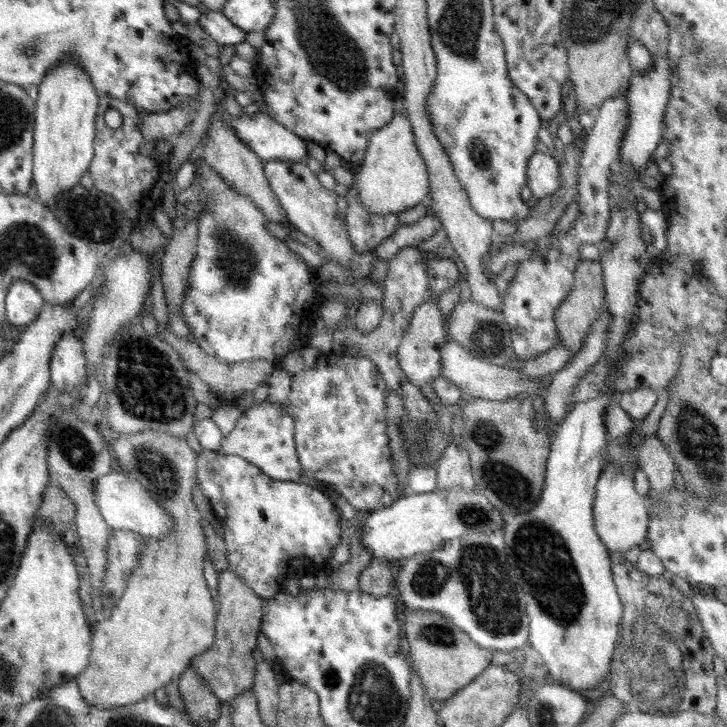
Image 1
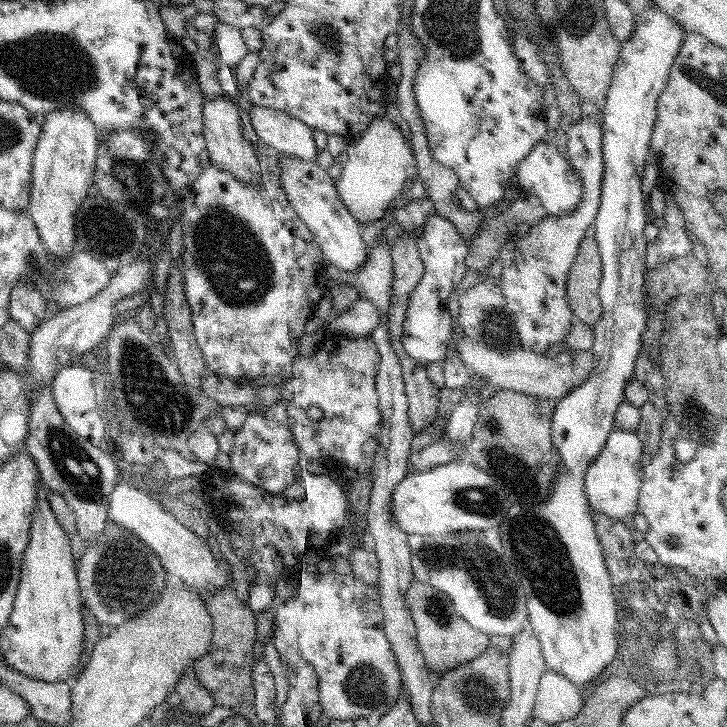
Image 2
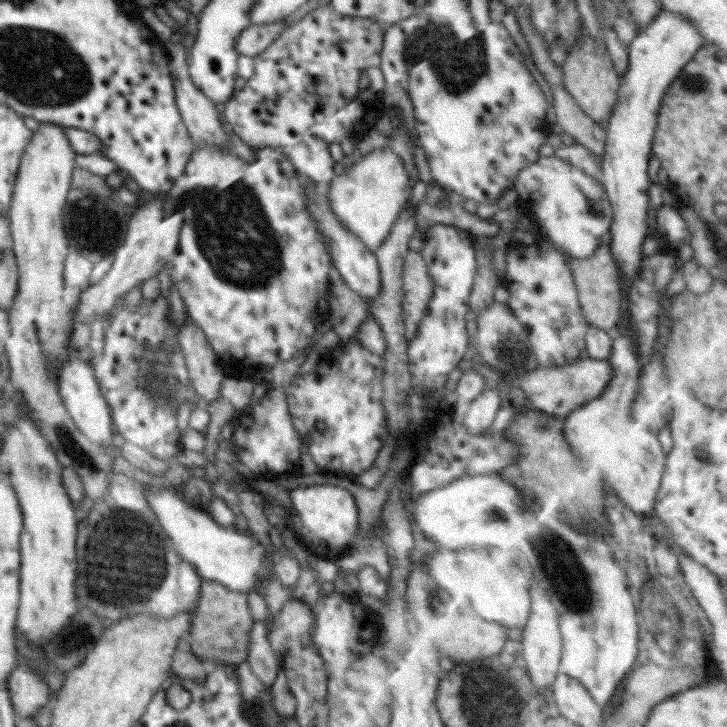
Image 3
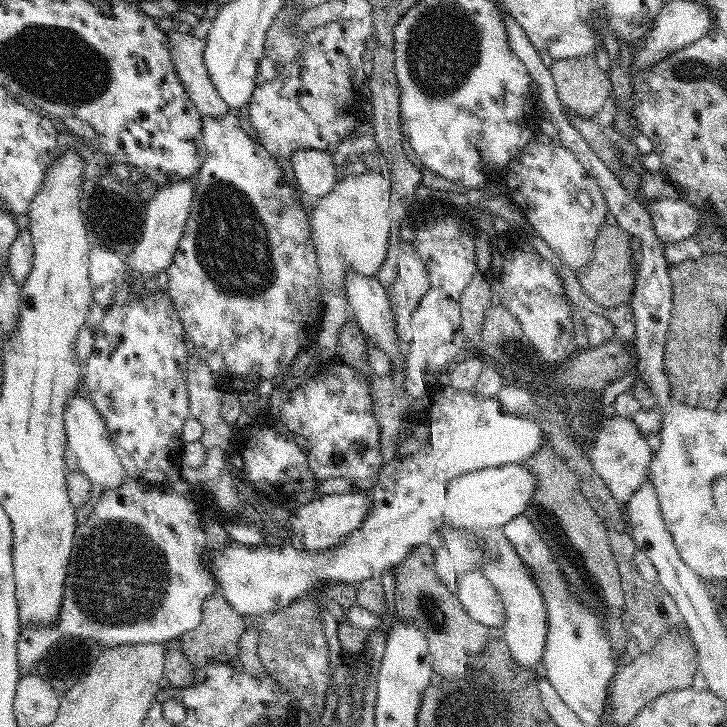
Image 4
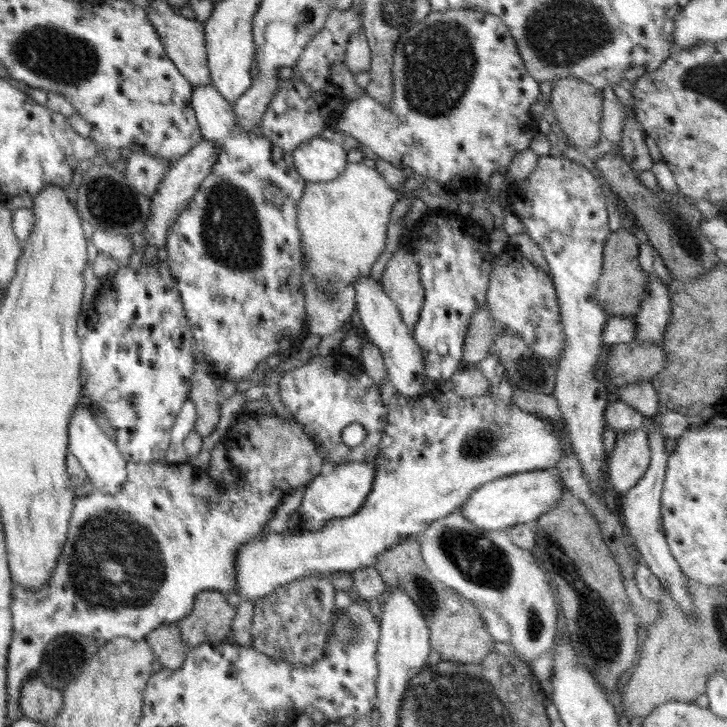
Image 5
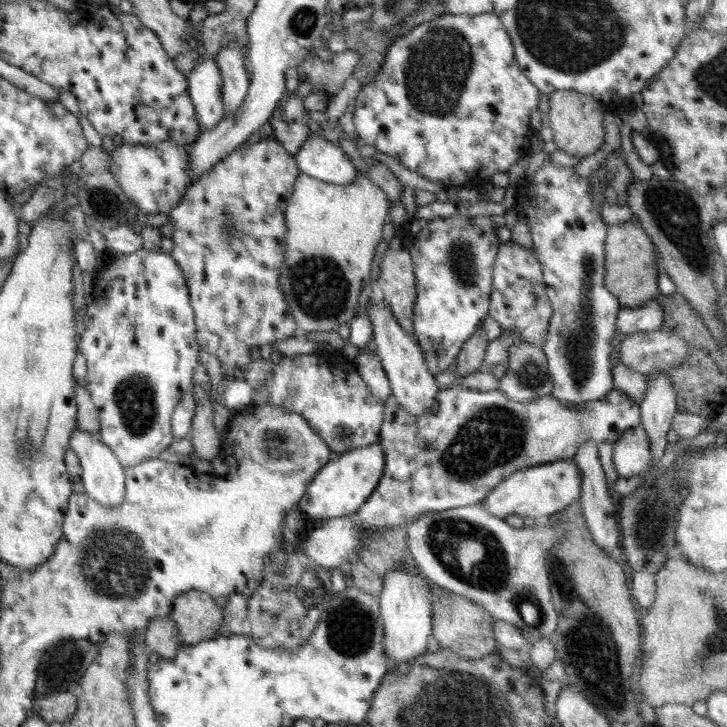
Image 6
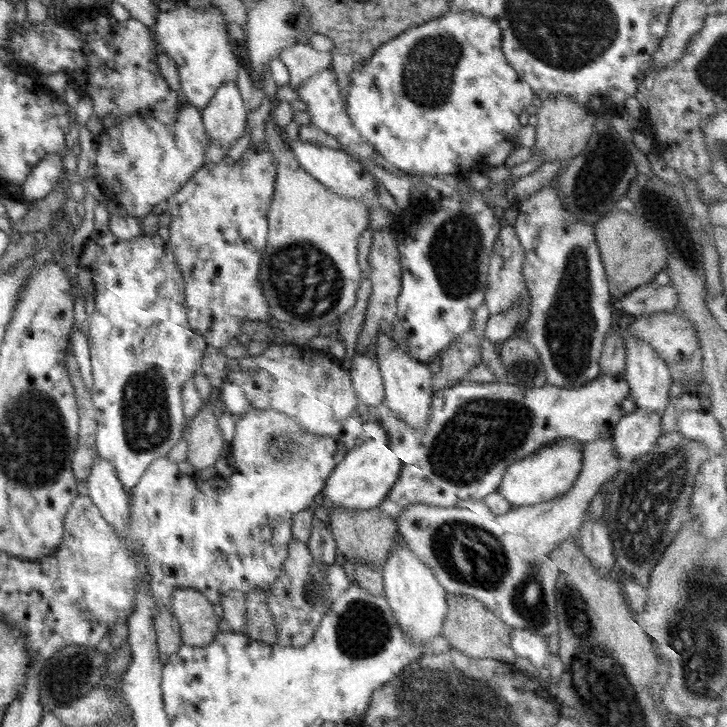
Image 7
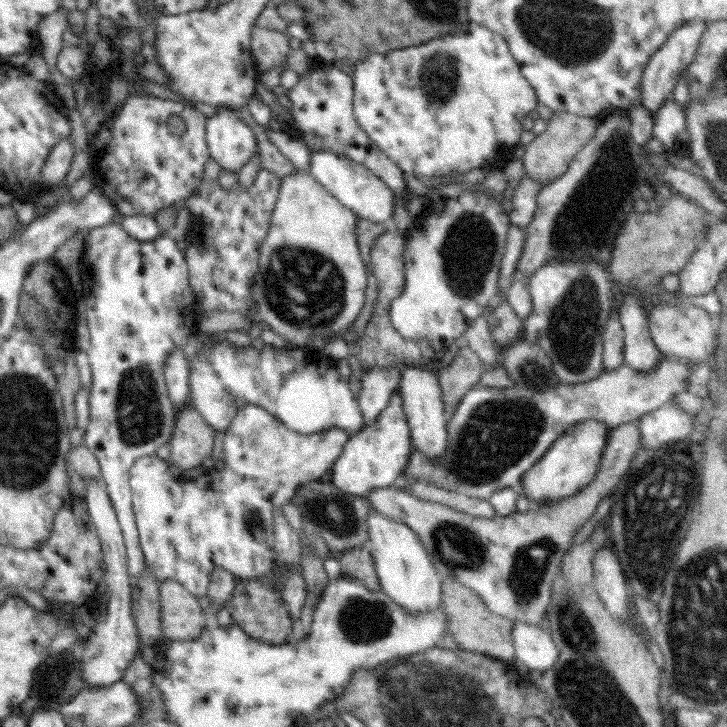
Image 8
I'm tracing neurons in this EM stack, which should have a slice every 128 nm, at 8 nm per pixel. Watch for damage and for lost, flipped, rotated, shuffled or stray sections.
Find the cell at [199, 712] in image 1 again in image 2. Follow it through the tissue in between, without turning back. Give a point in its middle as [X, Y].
[198, 701]

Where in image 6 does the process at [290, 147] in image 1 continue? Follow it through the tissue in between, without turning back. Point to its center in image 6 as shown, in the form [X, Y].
[319, 159]

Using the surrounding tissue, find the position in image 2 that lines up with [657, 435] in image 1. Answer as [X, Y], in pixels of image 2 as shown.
[655, 420]

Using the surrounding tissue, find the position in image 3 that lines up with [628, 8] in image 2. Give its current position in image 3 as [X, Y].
[635, 21]

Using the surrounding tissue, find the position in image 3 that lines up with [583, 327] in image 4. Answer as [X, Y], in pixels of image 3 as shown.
[590, 337]

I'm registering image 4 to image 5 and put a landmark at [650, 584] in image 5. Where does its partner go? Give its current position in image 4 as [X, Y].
[648, 572]

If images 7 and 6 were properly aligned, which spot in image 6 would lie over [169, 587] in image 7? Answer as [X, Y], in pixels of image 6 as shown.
[161, 582]

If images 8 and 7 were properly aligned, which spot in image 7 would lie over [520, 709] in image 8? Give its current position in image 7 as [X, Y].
[528, 714]

